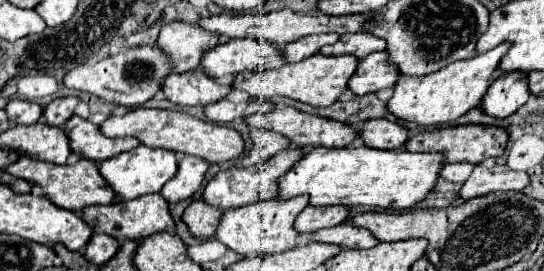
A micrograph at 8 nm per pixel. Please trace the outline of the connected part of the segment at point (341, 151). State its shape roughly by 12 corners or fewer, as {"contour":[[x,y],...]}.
{"contour":[[312,148],[280,198],[410,210],[442,152]]}

